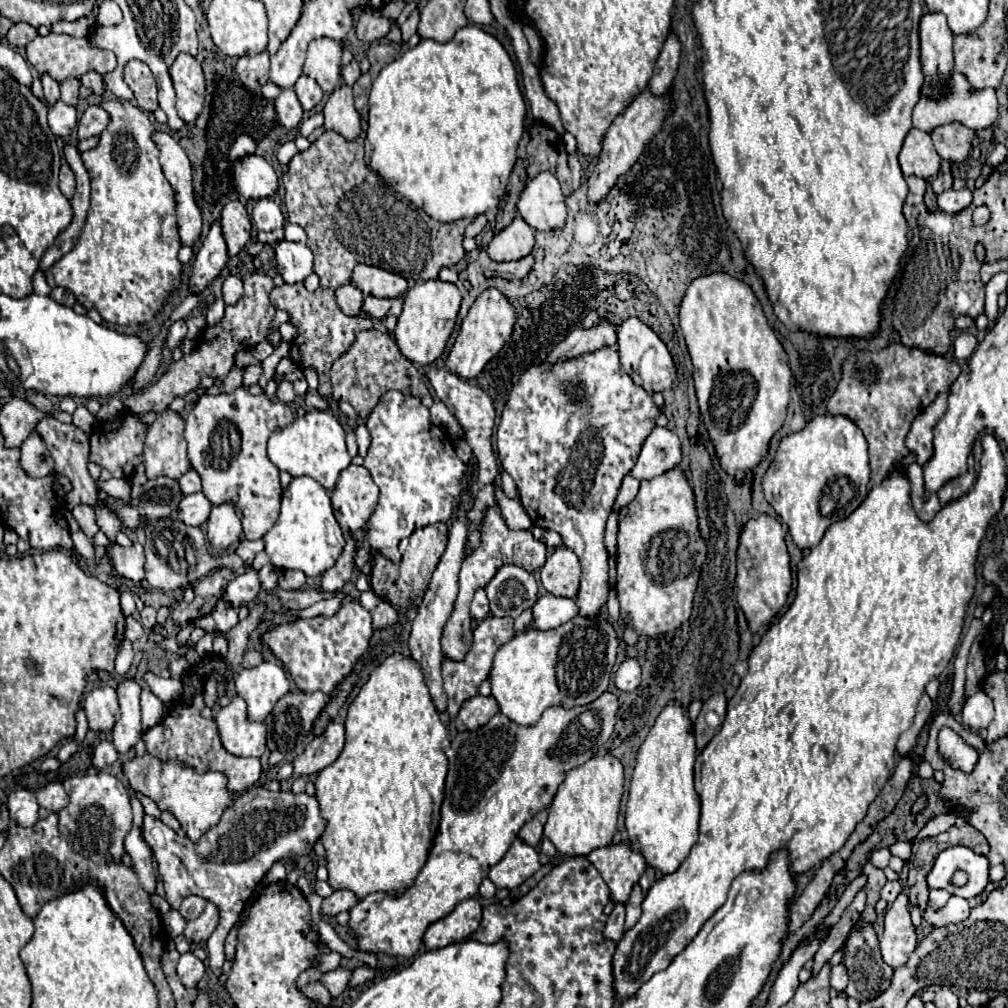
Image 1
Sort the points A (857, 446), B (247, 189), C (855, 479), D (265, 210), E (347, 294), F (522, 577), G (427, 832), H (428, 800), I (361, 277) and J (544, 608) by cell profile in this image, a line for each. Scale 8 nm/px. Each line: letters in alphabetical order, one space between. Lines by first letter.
A C
B
D
E
F
G H
I
J

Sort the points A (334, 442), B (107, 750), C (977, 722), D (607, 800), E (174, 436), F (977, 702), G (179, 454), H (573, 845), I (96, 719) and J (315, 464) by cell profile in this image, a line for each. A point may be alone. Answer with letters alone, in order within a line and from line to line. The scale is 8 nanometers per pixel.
A J
B
C F
D H
E G
I

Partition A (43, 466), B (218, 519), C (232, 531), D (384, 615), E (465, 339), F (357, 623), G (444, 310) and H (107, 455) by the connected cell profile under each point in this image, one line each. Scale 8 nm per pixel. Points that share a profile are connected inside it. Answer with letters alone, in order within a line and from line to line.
A
B C
D
E
F
G
H

